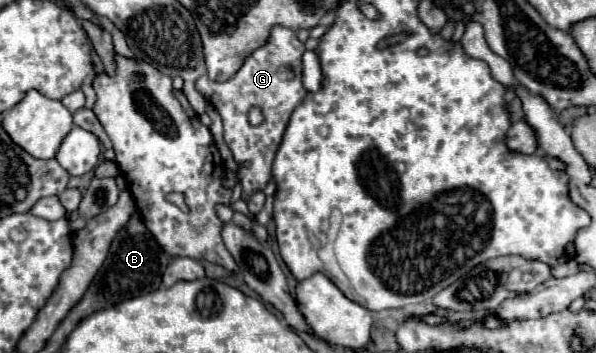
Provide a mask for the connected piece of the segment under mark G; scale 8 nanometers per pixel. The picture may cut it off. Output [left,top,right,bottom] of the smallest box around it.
[196,26,306,200]

